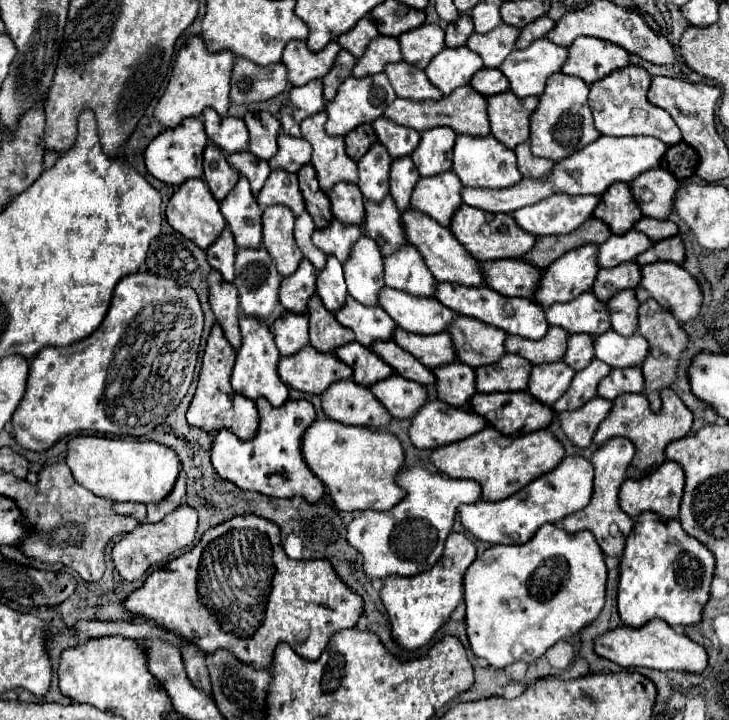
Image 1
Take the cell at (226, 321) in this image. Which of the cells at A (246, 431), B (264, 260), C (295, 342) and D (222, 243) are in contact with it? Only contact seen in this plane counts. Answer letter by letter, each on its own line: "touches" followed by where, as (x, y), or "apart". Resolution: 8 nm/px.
A: touches (226, 337)
B: touches (238, 297)
C: apart
D: touches (222, 276)

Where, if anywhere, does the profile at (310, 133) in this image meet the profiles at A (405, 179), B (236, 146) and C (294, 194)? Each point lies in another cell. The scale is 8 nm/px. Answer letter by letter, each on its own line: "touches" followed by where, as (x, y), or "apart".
A: apart
B: apart
C: apart

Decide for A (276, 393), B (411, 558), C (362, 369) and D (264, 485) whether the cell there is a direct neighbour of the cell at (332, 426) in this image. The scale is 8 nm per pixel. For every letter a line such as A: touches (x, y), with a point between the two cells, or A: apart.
A: apart
B: touches (395, 504)
C: apart
D: touches (305, 460)

